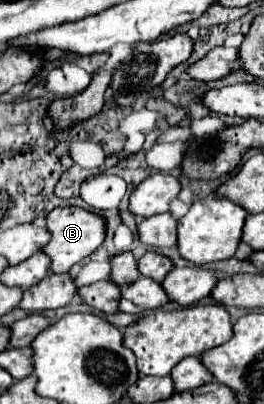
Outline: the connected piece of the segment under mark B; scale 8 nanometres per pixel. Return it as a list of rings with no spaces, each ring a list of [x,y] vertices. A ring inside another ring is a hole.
[[[77,206],[51,210],[47,214],[47,230],[51,234],[51,240],[41,248],[41,252],[49,256],[49,260],[51,260],[49,272],[53,272],[53,274],[69,272],[69,268],[73,264],[77,264],[79,260],[93,254],[105,240],[105,220],[101,216],[91,214]]]

